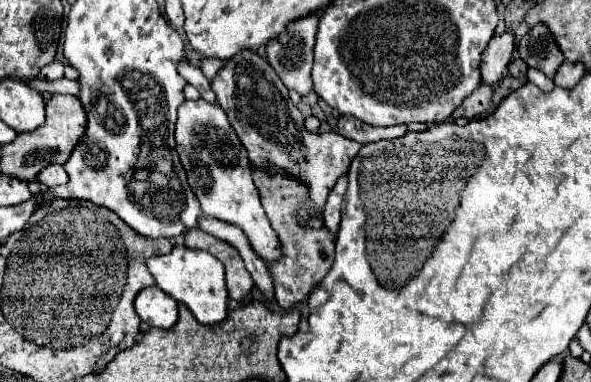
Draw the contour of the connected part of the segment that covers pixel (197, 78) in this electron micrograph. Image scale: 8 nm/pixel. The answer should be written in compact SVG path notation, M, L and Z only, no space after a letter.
M185 63L185 65L181 65L179 71L181 71L181 73L185 75L185 79L187 79L187 81L201 93L201 97L203 97L205 101L209 101L209 103L217 103L217 97L215 97L211 85L209 85L209 79L201 73L199 67L195 67L195 65L191 65L191 63Z

